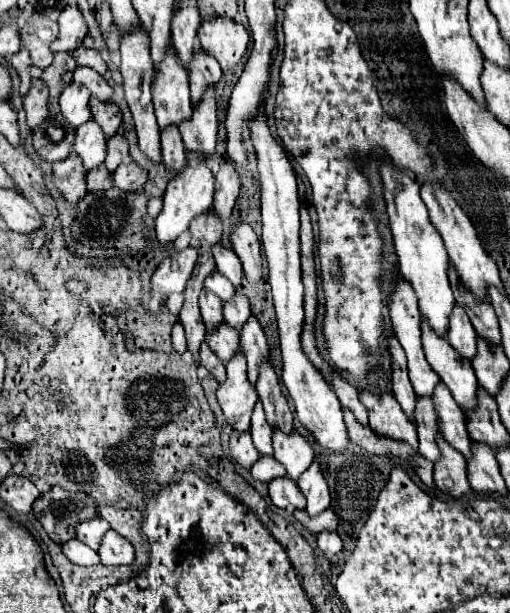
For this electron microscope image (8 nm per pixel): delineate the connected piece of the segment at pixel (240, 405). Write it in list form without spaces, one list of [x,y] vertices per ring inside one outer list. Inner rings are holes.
[[[234,357],[234,361],[226,365],[226,375],[226,381],[216,391],[218,403],[226,415],[228,425],[238,433],[246,433],[250,431],[250,415],[254,403],[258,401],[256,389],[246,377],[246,359]]]

